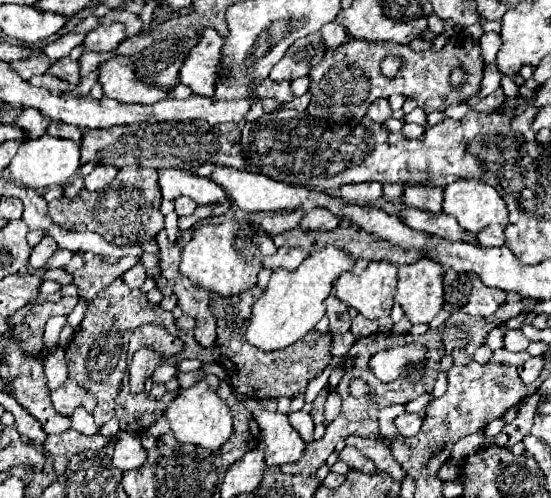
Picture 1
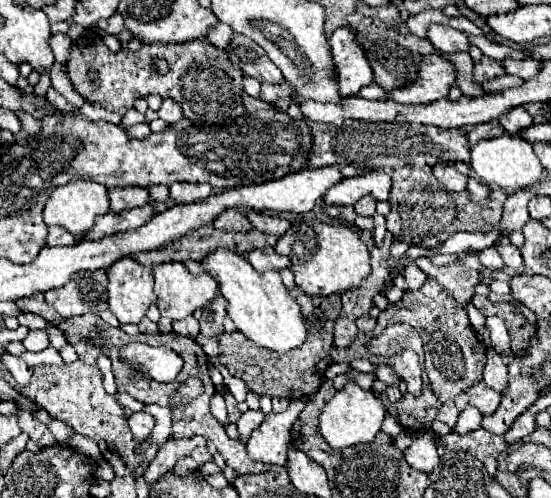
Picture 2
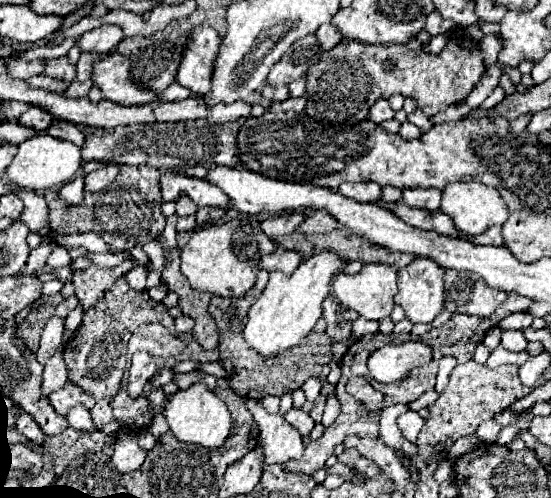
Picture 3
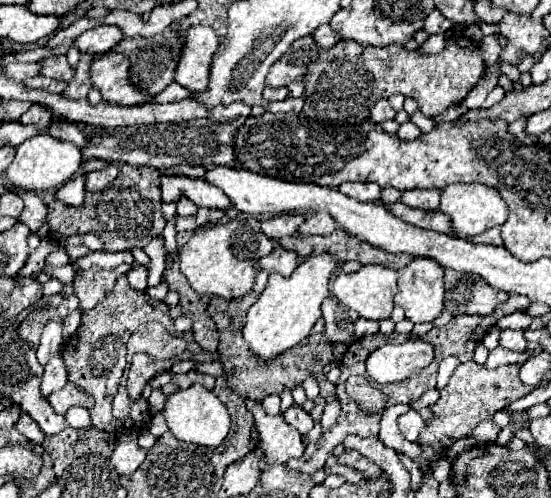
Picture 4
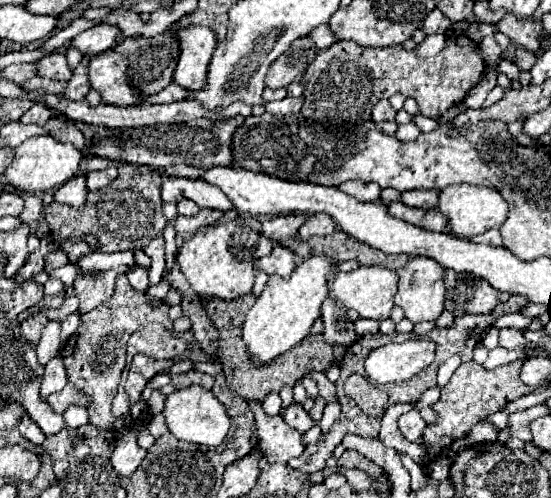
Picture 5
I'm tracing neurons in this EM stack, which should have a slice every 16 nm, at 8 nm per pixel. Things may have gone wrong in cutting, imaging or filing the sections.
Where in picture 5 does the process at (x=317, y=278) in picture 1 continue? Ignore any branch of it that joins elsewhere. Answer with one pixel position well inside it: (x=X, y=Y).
(x=285, y=313)

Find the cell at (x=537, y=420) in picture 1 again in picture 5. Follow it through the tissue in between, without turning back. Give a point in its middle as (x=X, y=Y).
(x=548, y=433)

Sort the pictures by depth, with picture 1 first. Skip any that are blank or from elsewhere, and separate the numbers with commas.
1, 2, 3, 4, 5

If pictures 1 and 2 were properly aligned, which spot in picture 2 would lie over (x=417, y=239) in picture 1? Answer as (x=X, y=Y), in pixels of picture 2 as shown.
(x=133, y=239)

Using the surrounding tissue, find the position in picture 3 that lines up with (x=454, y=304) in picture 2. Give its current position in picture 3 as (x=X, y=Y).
(x=96, y=304)

